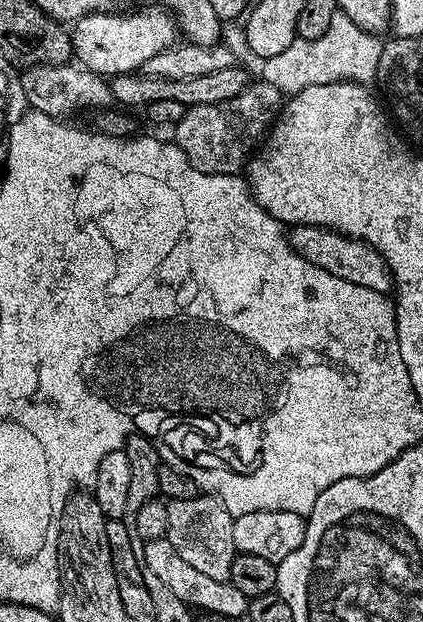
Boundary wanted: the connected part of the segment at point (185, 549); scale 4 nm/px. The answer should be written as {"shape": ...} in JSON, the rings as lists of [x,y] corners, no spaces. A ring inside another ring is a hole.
{"shape":[[[199,494],[195,498],[183,498],[182,500],[170,500],[166,503],[167,508],[167,539],[175,550],[179,550],[179,558],[195,570],[200,570],[202,574],[207,574],[207,578],[228,581],[231,574],[233,559],[239,554],[235,546],[235,534],[233,533],[233,516],[223,506],[223,502],[212,494]]]}

